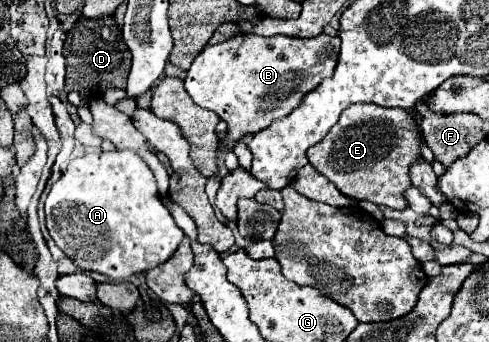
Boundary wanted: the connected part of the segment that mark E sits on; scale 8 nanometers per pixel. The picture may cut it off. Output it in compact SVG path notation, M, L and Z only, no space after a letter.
M355 103L341 113L325 139L307 151L307 157L343 195L401 211L407 207L405 191L411 187L409 169L423 159L419 149L421 143L421 129L409 111L379 107L375 103Z

